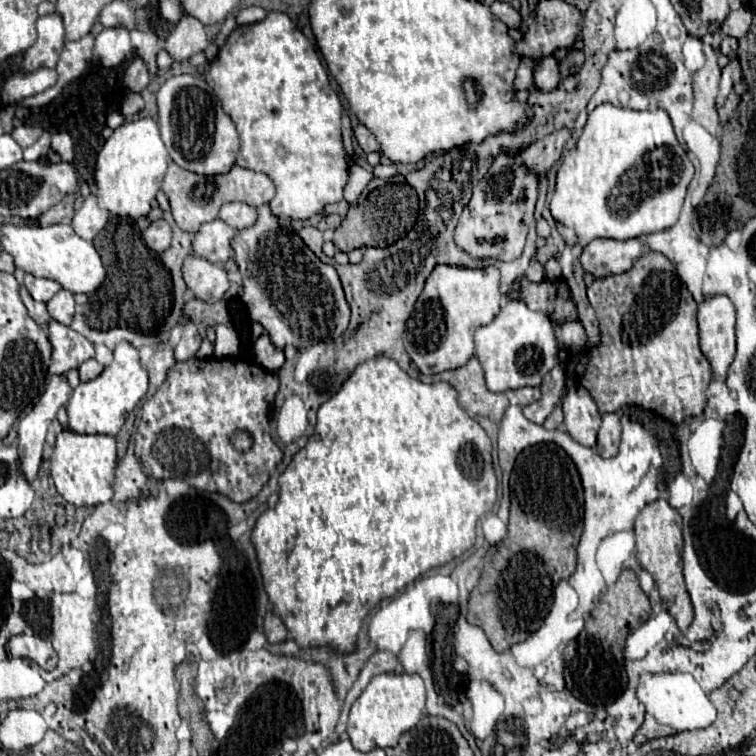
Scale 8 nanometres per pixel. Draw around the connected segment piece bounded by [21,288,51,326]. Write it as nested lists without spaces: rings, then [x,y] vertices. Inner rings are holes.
[[[21,288],[21,298],[23,298],[25,308],[29,310],[29,316],[31,316],[39,326],[49,326],[51,316],[49,316],[49,312],[47,312],[47,306],[41,304],[41,302],[35,302],[35,300],[27,294],[25,288]]]

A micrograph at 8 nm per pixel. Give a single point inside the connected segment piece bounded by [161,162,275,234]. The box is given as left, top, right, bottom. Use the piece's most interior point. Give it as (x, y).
(195, 199)

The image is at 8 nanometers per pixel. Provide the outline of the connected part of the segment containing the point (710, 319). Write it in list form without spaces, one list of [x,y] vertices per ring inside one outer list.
[[[713,296],[699,304],[699,336],[701,336],[701,352],[711,364],[713,376],[719,382],[727,380],[729,366],[735,360],[735,308],[727,296]]]

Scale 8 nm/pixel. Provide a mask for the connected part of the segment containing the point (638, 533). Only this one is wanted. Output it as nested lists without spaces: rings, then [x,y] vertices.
[[[655,500],[647,504],[637,520],[635,520],[635,542],[637,542],[637,560],[643,570],[647,570],[661,594],[661,600],[669,614],[675,618],[681,632],[685,632],[693,622],[693,606],[689,594],[685,590],[683,574],[681,574],[681,550],[683,550],[683,536],[681,536],[681,514],[671,508],[665,500]]]

